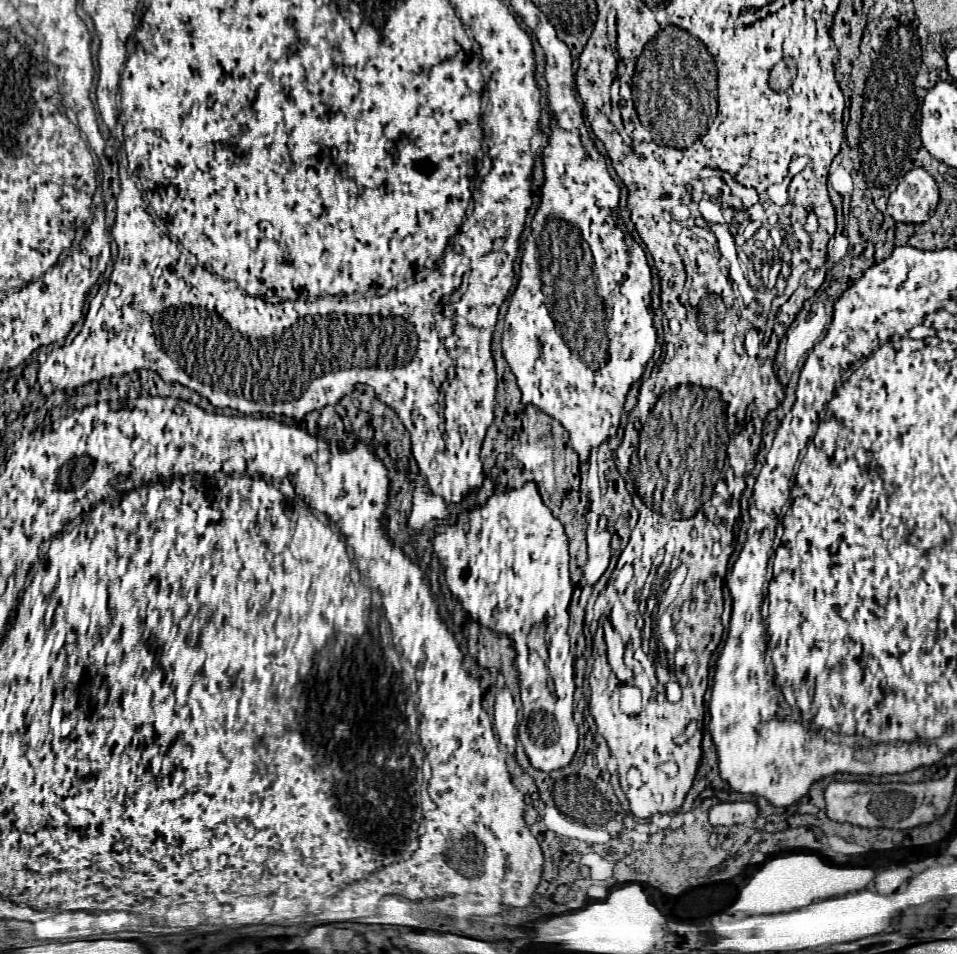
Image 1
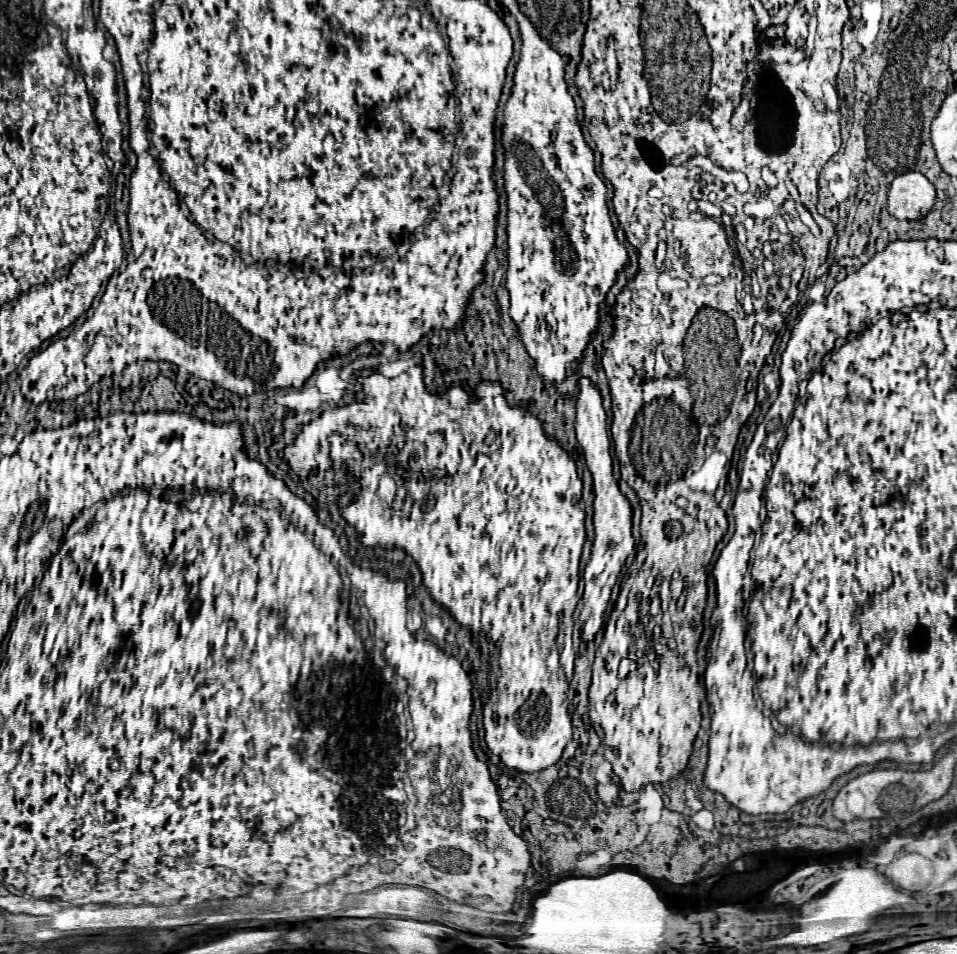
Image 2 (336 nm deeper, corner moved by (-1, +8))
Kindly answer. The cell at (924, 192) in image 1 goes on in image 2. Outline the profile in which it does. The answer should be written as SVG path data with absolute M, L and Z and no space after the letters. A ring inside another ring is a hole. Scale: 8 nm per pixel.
M918 171L898 175L888 193L888 211L896 219L924 219L936 201L934 185Z

